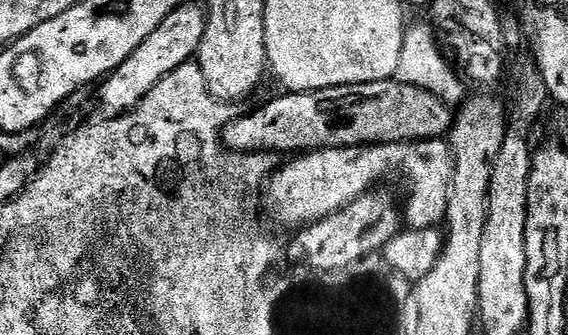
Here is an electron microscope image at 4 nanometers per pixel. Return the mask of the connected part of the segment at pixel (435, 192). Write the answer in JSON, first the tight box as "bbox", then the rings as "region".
{"bbox":[262,140,454,229],"region":[[[447,140],[317,149],[293,156],[289,161],[292,161],[289,165],[281,164],[273,172],[262,189],[263,200],[264,197],[268,200],[273,215],[288,225],[307,227],[313,221],[338,213],[364,193],[375,190],[379,186],[376,184],[387,177],[401,177],[408,184],[408,202],[402,205],[402,217],[407,228],[434,229],[448,216],[454,159]]]}

